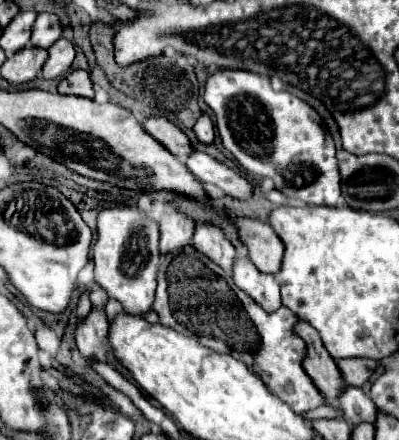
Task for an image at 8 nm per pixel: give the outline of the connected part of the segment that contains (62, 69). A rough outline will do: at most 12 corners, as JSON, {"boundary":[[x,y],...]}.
{"boundary":[[60,37],[48,49],[44,79],[66,73],[74,61],[74,45]]}

